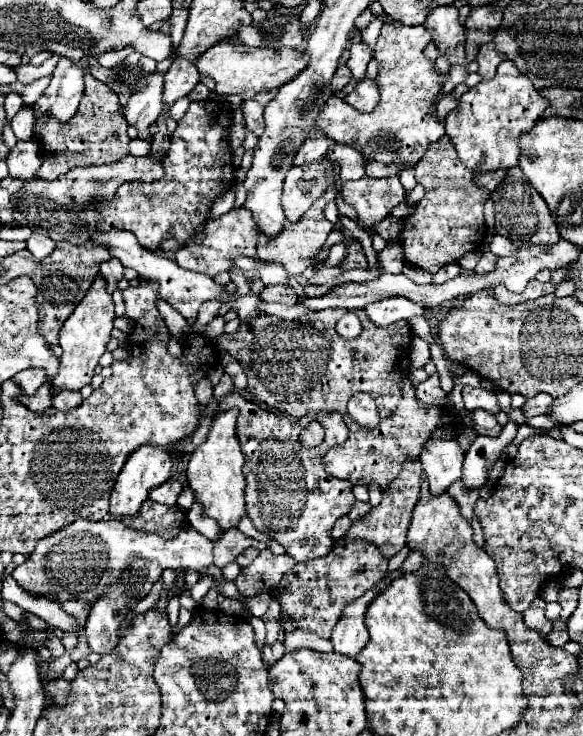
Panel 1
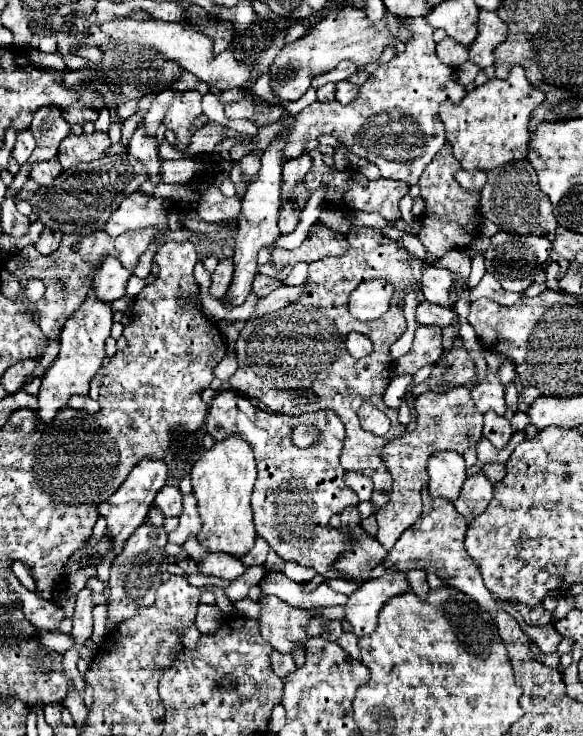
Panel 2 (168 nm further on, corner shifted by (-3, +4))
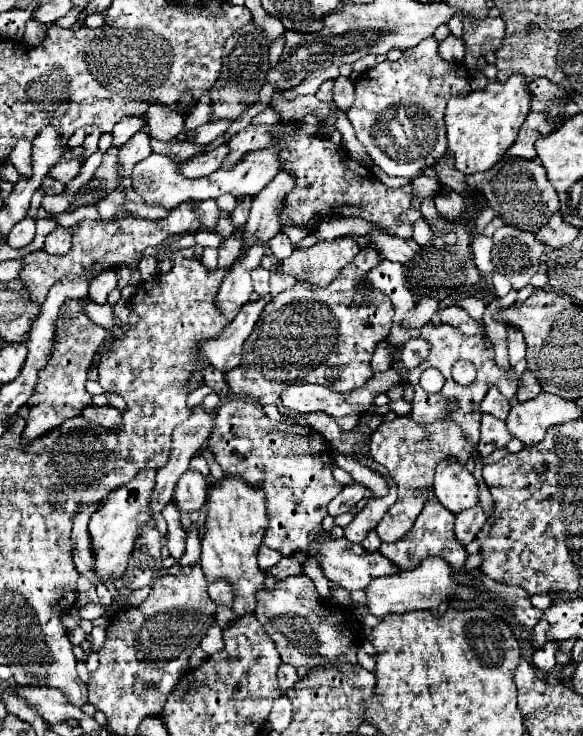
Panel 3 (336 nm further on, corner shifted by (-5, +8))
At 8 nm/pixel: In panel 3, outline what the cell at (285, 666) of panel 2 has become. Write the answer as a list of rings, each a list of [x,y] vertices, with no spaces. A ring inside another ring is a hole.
[[[280,665],[278,669],[278,683],[280,683],[280,689],[282,691],[288,691],[294,687],[294,683],[298,681],[298,675],[296,675],[296,669],[292,665]]]

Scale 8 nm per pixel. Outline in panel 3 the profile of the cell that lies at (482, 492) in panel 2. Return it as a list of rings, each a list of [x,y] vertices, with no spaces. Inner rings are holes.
[[[480,505],[466,509],[462,513],[456,515],[456,525],[454,525],[454,535],[462,545],[468,545],[470,541],[476,539],[478,531],[482,529],[482,525],[486,523],[486,515],[482,511]]]

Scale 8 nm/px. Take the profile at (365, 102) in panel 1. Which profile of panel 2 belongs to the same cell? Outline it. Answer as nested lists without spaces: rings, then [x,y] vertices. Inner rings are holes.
[[[340,81],[336,83],[336,99],[342,103],[342,105],[348,105],[356,99],[356,95],[360,93],[360,87],[350,83],[350,81]]]

